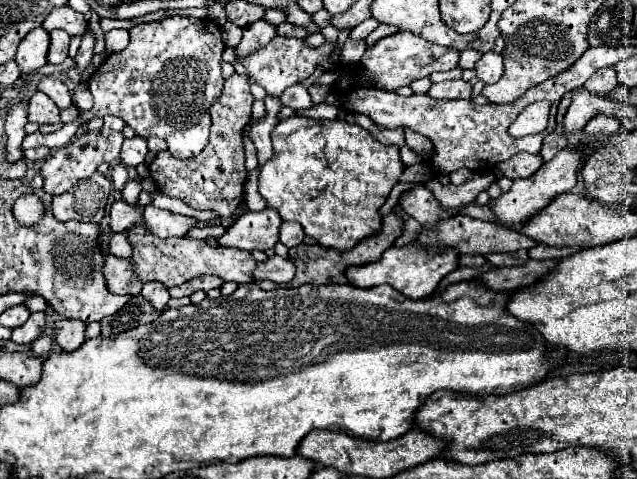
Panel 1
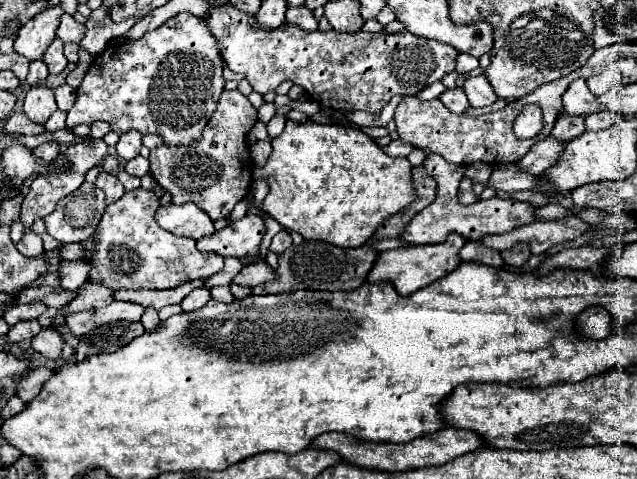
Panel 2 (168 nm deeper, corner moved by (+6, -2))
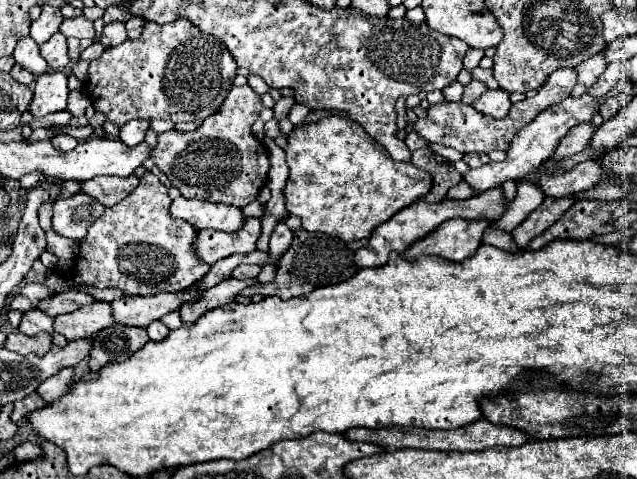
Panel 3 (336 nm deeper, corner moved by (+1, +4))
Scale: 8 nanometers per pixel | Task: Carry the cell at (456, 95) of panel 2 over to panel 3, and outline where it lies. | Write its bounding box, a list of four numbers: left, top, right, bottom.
[463,80,487,104]

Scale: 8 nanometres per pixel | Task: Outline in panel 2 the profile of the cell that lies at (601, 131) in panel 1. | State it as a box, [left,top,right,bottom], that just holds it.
[586,112,620,130]

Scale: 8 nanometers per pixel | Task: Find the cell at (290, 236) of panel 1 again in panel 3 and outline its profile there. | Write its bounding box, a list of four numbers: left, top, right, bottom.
[269,222,293,258]

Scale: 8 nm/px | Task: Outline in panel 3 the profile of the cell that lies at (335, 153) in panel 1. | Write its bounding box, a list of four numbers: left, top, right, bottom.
[285,116,433,242]

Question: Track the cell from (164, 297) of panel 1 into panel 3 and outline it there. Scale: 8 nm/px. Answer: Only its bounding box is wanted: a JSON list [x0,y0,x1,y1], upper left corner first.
[147,320,169,342]

